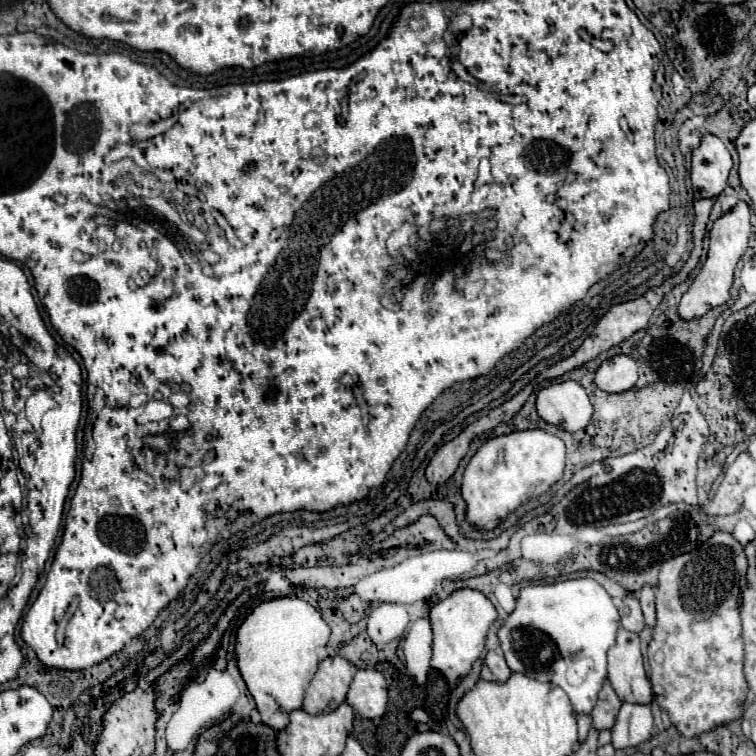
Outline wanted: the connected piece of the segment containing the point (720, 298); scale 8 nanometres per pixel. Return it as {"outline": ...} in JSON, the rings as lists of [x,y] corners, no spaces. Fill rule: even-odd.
{"outline":[[[738,201],[736,207],[732,207],[728,213],[718,217],[710,229],[710,247],[708,247],[708,257],[688,287],[688,291],[682,295],[680,305],[678,305],[678,315],[684,321],[690,321],[694,317],[706,315],[710,309],[724,305],[730,297],[730,287],[732,287],[732,275],[738,259],[744,255],[748,249],[748,237],[750,237],[750,207],[744,201]]]}

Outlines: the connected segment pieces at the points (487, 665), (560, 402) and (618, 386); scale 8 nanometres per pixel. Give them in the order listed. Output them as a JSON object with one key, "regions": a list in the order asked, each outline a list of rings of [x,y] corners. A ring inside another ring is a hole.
{"regions":[[[[488,651],[484,661],[482,661],[482,671],[480,677],[486,681],[496,681],[496,683],[504,683],[510,677],[510,669],[502,657],[502,653],[498,651]]],[[[562,381],[544,387],[536,397],[538,415],[566,431],[580,431],[592,419],[592,405],[584,387],[576,381]]],[[[622,353],[602,361],[594,375],[594,383],[606,393],[624,393],[634,387],[636,379],[638,379],[638,367],[634,359]]]]}

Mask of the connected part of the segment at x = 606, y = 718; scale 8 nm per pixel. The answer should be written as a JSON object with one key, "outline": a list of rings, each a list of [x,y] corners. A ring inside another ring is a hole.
{"outline":[[[604,681],[600,693],[598,693],[598,701],[592,709],[592,727],[596,729],[610,729],[614,719],[616,719],[616,713],[620,709],[620,699],[614,697],[612,701],[606,697],[606,695],[614,695],[614,689],[608,681]]]}

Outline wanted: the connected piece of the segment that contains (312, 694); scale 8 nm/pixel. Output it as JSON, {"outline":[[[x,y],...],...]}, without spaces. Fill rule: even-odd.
{"outline":[[[340,655],[326,657],[310,681],[304,693],[302,709],[306,713],[324,713],[338,707],[348,693],[348,685],[354,677],[354,665]]]}

